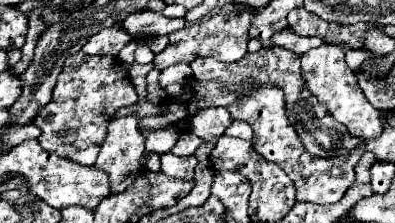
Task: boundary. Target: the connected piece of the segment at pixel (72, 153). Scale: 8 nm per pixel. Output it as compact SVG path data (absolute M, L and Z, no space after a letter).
M79 51L65 59L51 101L41 107L33 119L33 125L41 129L37 141L49 153L79 165L93 165L99 155L99 143L107 131L109 117L119 107L133 103L137 103L137 91L129 79L125 81L121 75L111 71L111 57L93 57Z

